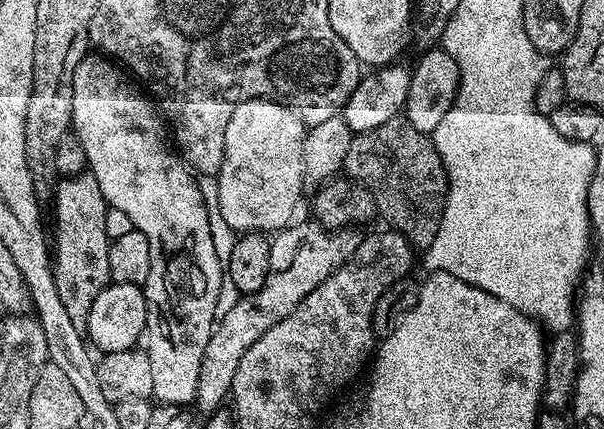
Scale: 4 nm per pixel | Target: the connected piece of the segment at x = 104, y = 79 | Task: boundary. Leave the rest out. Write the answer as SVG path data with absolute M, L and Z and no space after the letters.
M98 53L87 54L74 71L72 131L78 136L80 145L84 145L89 174L96 177L100 193L104 193L107 204L113 210L115 207L130 222L127 224L133 230L148 237L148 250L152 252L152 269L148 269L148 281L144 285L144 350L148 353L148 361L152 365L152 396L162 405L186 407L193 404L196 398L196 381L200 381L200 361L204 361L204 349L208 346L216 326L222 283L224 287L224 264L220 261L216 245L212 241L208 209L198 188L198 179L190 179L191 168L172 146L164 120L156 110L155 104L133 85L135 86L109 58Z

